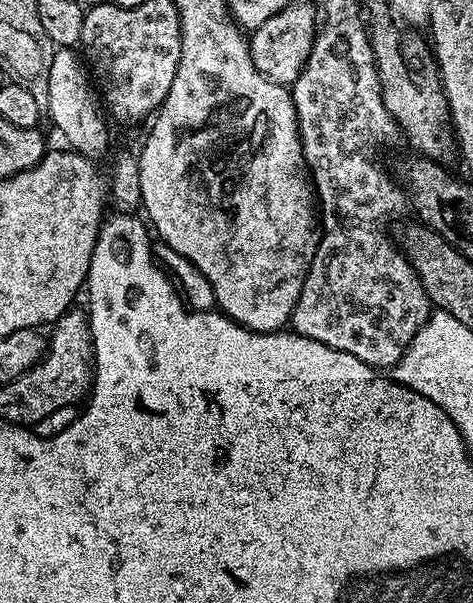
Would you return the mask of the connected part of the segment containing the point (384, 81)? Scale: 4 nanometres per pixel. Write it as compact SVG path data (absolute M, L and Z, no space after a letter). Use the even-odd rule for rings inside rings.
M380 24L370 32L380 79L380 97L388 113L399 124L403 139L408 139L416 154L424 158L441 158L447 154L448 144L450 148L450 128L448 103L440 84L440 74L429 59L429 45L408 32L399 32L395 28L397 25L392 24Z

